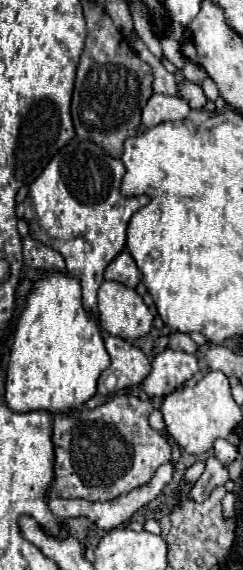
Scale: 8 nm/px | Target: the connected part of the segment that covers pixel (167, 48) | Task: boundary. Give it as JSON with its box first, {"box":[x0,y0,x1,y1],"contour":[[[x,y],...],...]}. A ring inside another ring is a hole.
{"box":[161,37,184,84],"contour":[[[163,37],[161,40],[161,47],[164,53],[164,56],[178,69],[176,71],[176,84],[180,84],[180,81],[184,80],[184,76],[182,73],[182,68],[184,65],[184,56],[181,53],[180,43],[176,40],[169,39],[167,37]]]}

